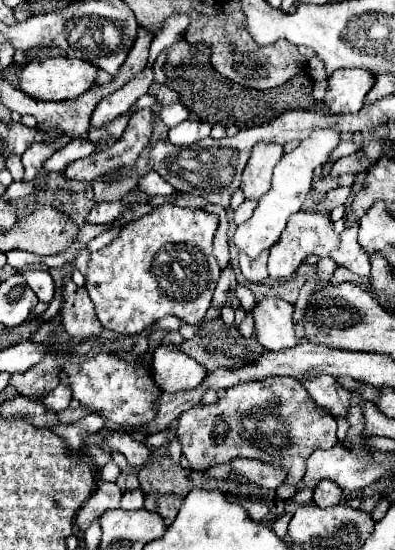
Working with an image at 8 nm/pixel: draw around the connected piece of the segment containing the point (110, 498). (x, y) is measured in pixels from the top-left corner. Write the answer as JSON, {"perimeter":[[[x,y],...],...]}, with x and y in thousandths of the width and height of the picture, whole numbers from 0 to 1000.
{"perimeter":[[[256,878],[195,933],[190,940],[195,962],[215,965],[230,955],[230,947],[251,944],[271,925],[301,922],[301,907],[306,907],[306,889],[296,885],[296,878]]]}

